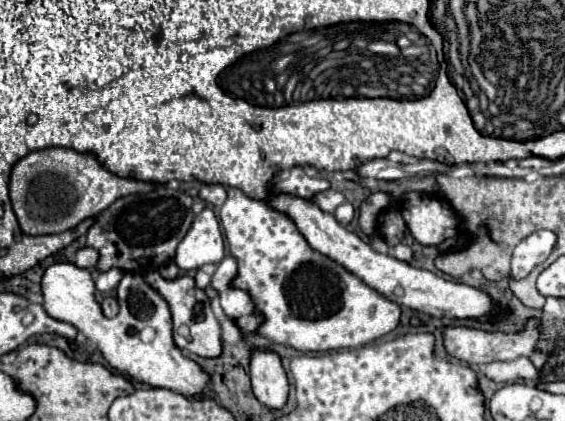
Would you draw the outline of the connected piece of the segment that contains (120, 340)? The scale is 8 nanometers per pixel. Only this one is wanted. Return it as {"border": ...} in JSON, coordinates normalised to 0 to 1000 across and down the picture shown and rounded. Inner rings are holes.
{"border":[[[97,625],[90,629],[73,667],[76,705],[80,705],[80,739],[115,767],[126,767],[136,777],[140,791],[147,791],[158,810],[165,810],[189,862],[204,872],[207,881],[253,905],[271,919],[303,924],[324,938],[352,938],[370,895],[359,886],[359,876],[320,843],[313,819],[303,800],[303,743],[296,715],[264,682],[246,648],[221,648],[207,682],[207,715],[211,715],[211,743],[200,758],[189,758],[168,715],[168,672],[154,639],[140,639],[126,625]],[[271,777],[274,805],[267,815],[253,815],[246,805],[250,781]]]}

